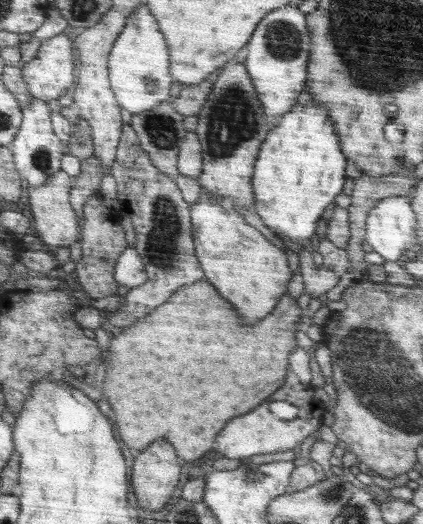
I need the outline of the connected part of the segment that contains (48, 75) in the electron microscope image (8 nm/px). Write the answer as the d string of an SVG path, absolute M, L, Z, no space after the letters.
M62 33L41 42L36 57L21 68L21 75L34 98L58 100L74 83L72 41Z

